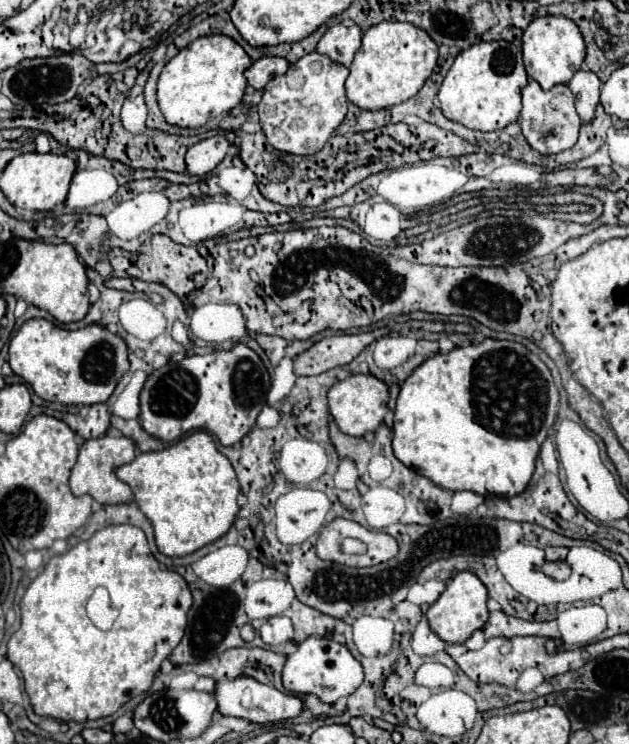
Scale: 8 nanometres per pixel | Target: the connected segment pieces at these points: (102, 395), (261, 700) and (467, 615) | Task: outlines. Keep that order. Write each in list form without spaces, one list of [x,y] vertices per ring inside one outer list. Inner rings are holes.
[[[45,318],[27,320],[19,328],[19,332],[13,336],[9,344],[9,364],[17,376],[21,376],[27,384],[31,384],[37,396],[45,398],[47,402],[61,402],[61,404],[75,404],[75,406],[107,402],[117,382],[129,370],[127,344],[119,334],[109,332],[105,326],[99,324],[89,324],[79,330],[65,330]]]
[[[243,676],[233,680],[233,682],[217,682],[215,698],[217,698],[221,714],[247,718],[247,720],[251,720],[255,724],[281,722],[281,720],[287,720],[287,718],[295,718],[303,710],[303,700],[301,698],[297,698],[293,694],[279,692],[275,686],[261,684],[261,682],[253,680],[253,678],[243,678]]]
[[[459,572],[455,578],[451,578],[447,582],[445,592],[439,596],[439,600],[435,604],[431,604],[431,608],[427,610],[427,622],[431,626],[431,630],[445,640],[447,644],[461,644],[465,642],[475,630],[483,628],[487,618],[489,618],[489,610],[487,610],[487,588],[483,586],[483,582],[473,574],[473,572]]]

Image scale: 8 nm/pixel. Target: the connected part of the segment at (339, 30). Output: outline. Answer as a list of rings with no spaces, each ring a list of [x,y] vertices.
[[[335,24],[327,28],[327,32],[321,36],[317,44],[317,52],[329,56],[331,60],[349,66],[353,62],[355,52],[361,48],[361,28],[357,24],[345,26],[345,24]]]

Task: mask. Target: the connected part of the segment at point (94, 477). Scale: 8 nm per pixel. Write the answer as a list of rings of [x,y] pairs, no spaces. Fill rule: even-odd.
[[[99,436],[99,438],[91,438],[85,440],[83,446],[79,448],[79,456],[77,462],[71,470],[71,478],[69,478],[69,486],[71,492],[75,496],[83,496],[89,494],[93,496],[99,504],[121,504],[127,502],[131,498],[131,488],[121,482],[115,476],[115,470],[127,462],[131,462],[135,458],[135,442],[127,436]]]

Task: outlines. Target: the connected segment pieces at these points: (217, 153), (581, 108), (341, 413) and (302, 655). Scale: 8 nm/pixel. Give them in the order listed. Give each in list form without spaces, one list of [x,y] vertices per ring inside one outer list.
[[[215,134],[209,136],[195,146],[189,148],[185,162],[187,162],[187,172],[195,176],[205,176],[215,170],[215,166],[225,158],[229,150],[229,140],[225,134]]]
[[[579,70],[579,72],[575,72],[575,76],[571,78],[571,82],[567,86],[575,96],[575,106],[577,106],[581,120],[589,122],[593,118],[595,106],[599,104],[601,82],[599,82],[597,74],[591,70]]]
[[[351,374],[343,382],[333,384],[327,398],[329,413],[339,428],[349,436],[365,436],[367,432],[375,432],[383,422],[383,416],[387,414],[389,390],[387,384],[373,374]]]
[[[311,636],[297,646],[283,668],[283,686],[293,694],[317,694],[323,702],[333,704],[343,696],[353,694],[363,682],[363,666],[353,654],[329,638]]]

